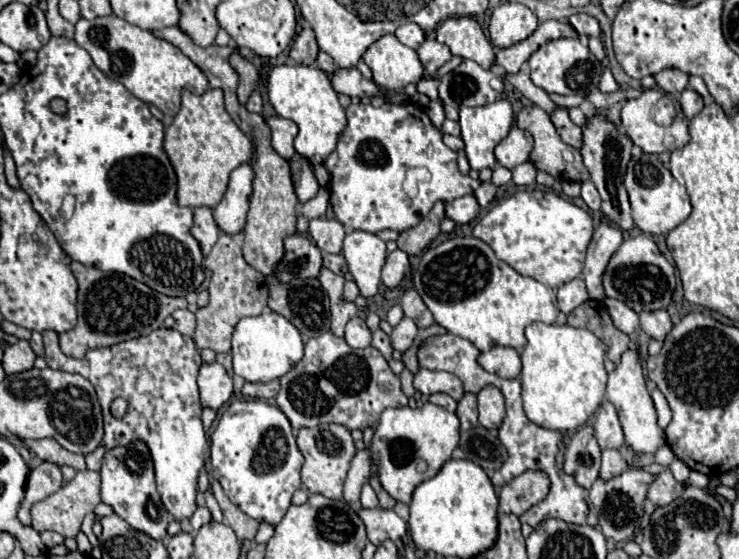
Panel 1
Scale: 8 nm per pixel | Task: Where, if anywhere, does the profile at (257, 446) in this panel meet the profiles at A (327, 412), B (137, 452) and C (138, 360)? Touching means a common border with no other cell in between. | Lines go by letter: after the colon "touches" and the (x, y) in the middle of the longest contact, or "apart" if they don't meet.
A: touches (284, 415)
B: apart
C: touches (208, 442)

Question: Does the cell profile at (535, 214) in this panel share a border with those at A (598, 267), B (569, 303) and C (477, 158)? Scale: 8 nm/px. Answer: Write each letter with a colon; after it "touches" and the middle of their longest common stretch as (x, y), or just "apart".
A: touches (586, 250)
B: touches (569, 281)
C: apart

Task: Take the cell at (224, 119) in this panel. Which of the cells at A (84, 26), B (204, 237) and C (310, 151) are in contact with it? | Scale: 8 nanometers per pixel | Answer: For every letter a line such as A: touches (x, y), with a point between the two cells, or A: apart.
A: touches (180, 98)
B: touches (203, 206)
C: apart

